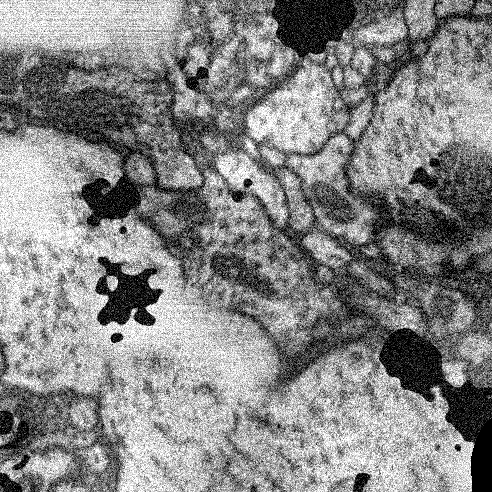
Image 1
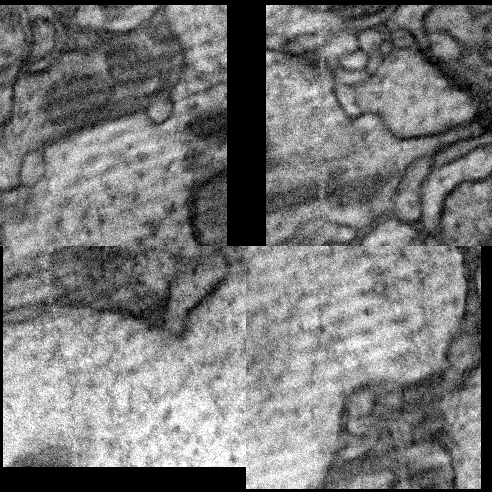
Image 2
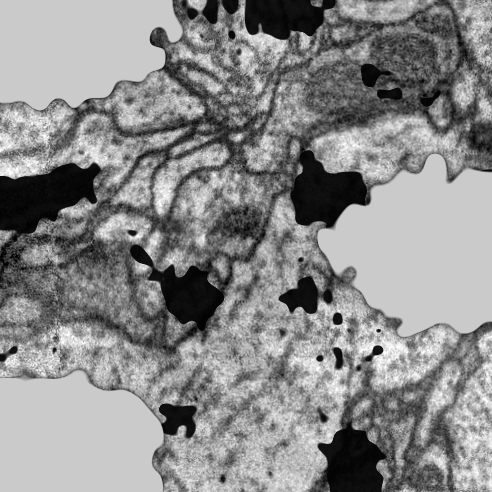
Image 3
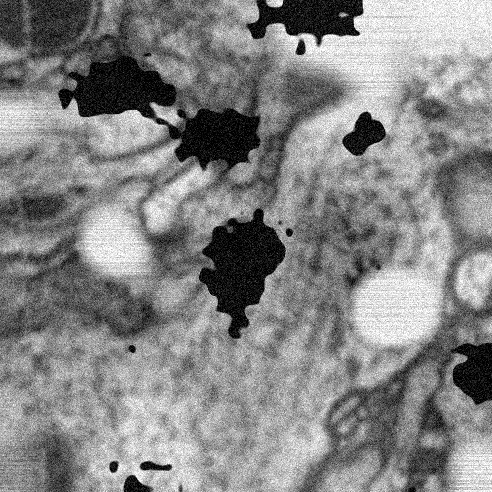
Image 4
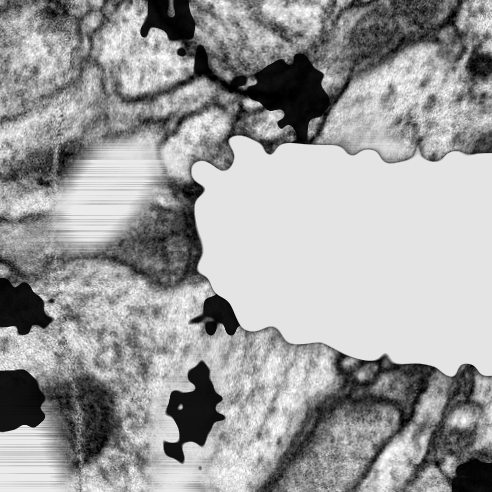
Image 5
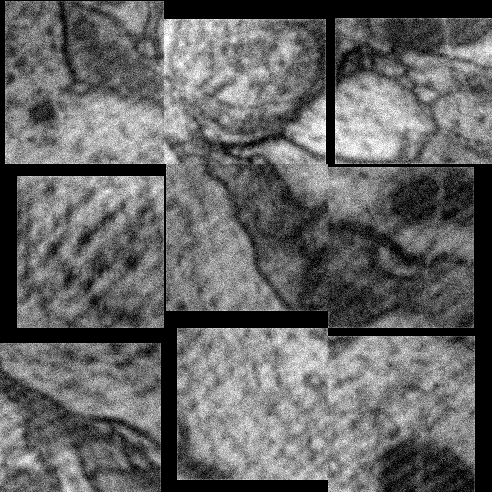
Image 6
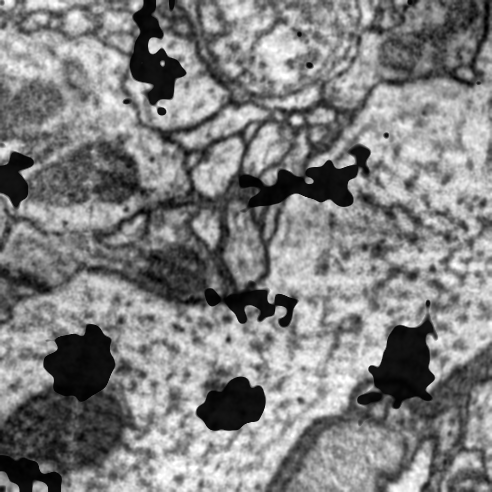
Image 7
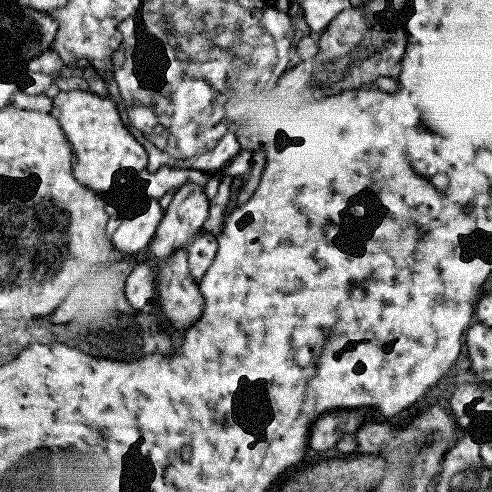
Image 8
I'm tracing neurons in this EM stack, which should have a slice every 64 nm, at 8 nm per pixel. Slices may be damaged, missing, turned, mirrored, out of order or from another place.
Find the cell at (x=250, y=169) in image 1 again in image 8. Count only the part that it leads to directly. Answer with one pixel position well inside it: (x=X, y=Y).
(x=140, y=224)

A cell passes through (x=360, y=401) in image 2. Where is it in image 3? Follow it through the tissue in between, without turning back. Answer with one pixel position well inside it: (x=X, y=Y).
(x=364, y=406)

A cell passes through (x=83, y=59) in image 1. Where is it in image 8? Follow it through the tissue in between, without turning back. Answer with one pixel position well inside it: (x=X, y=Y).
(x=308, y=48)

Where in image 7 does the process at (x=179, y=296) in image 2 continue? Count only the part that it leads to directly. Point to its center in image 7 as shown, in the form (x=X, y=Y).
(x=245, y=256)

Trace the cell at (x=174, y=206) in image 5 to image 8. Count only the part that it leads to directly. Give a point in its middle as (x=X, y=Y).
(x=140, y=286)

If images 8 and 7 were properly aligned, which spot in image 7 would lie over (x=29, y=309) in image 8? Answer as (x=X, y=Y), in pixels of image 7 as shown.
(x=90, y=224)

